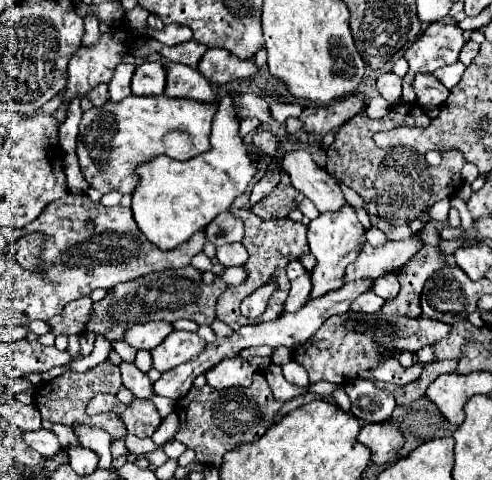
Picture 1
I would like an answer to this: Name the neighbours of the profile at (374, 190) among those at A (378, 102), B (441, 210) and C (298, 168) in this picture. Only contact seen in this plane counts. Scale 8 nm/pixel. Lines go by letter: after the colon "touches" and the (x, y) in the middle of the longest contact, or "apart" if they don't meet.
A: touches (377, 118)
B: touches (433, 204)
C: touches (330, 175)

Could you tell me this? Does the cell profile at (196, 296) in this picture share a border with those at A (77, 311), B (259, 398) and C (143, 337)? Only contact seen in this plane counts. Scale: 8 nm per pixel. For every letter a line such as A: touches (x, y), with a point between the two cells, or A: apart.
A: touches (89, 318)
B: apart
C: touches (144, 323)

